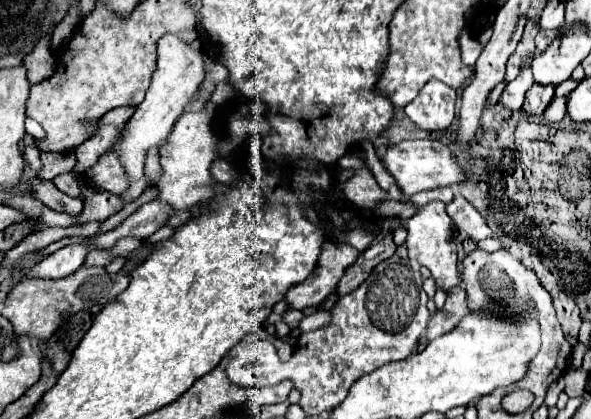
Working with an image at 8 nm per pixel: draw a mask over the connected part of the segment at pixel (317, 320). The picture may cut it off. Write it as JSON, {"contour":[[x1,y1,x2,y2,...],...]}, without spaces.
{"contour":[[327,310,313,312,313,314,309,314,309,316,303,316,303,320,299,322,299,330,301,330,301,332,317,330,317,328,321,328,327,320,329,320,329,312,327,312]]}

